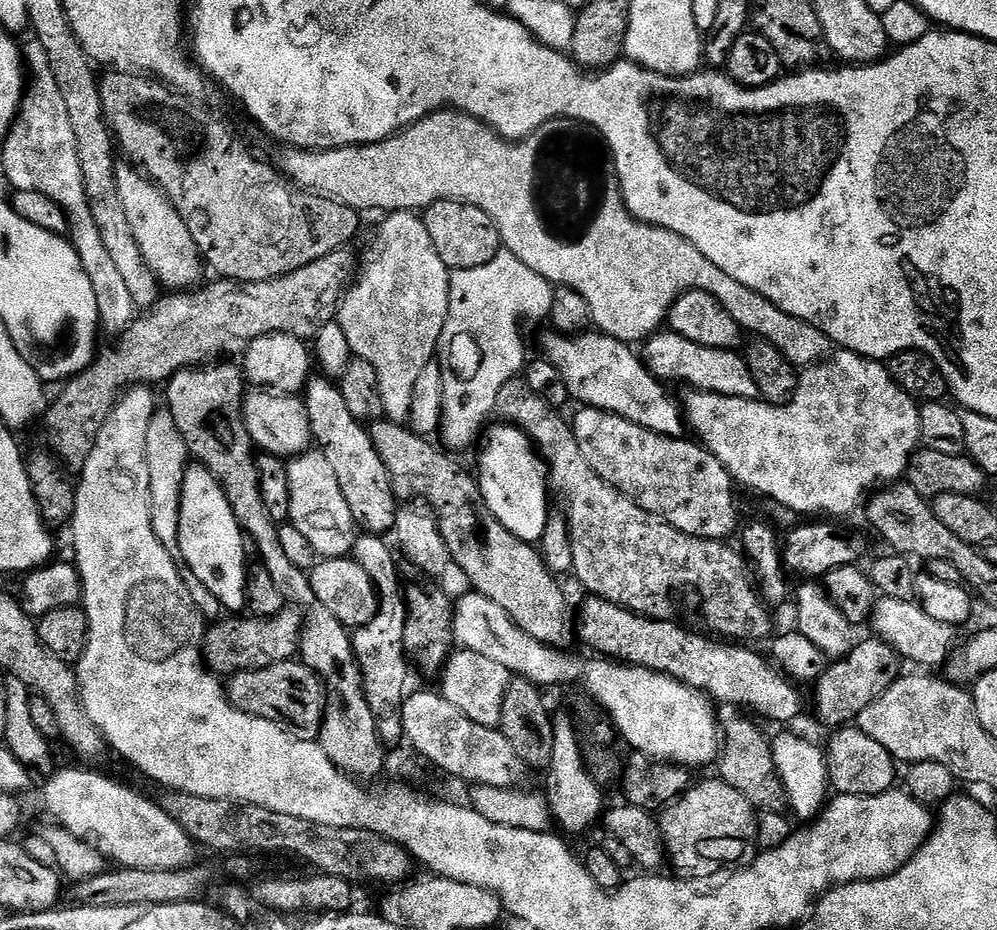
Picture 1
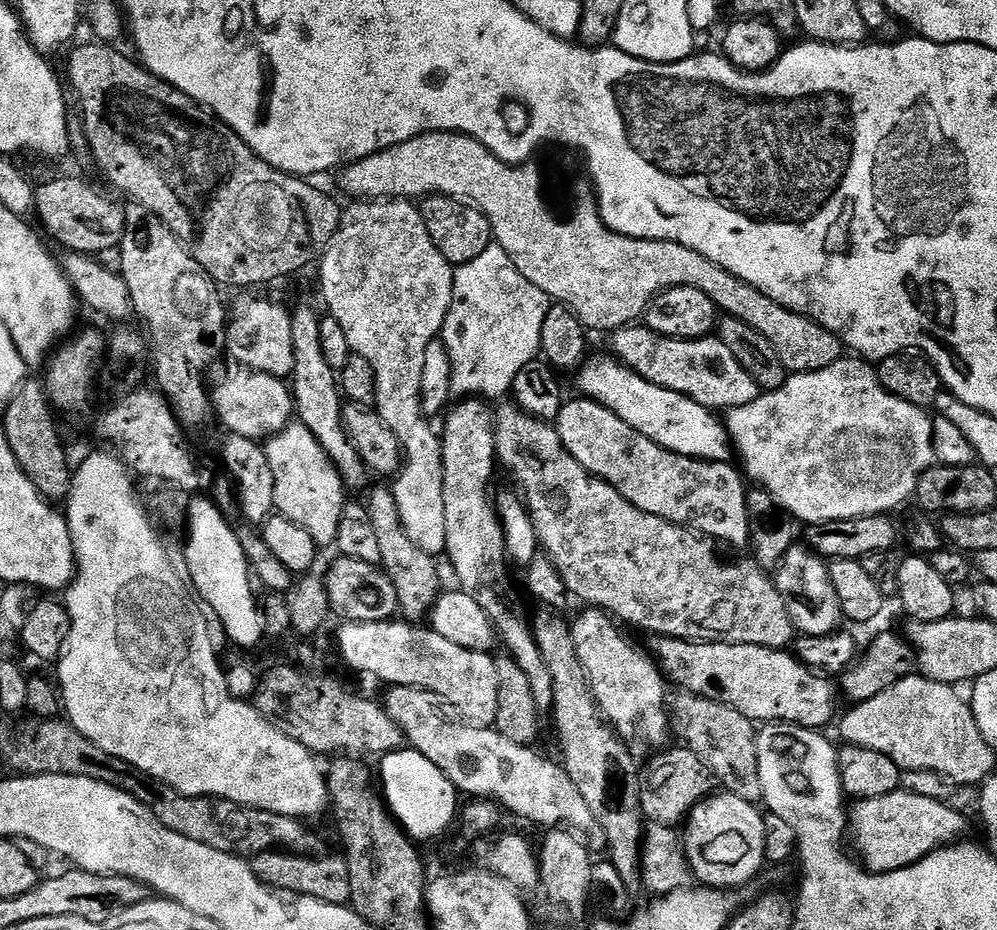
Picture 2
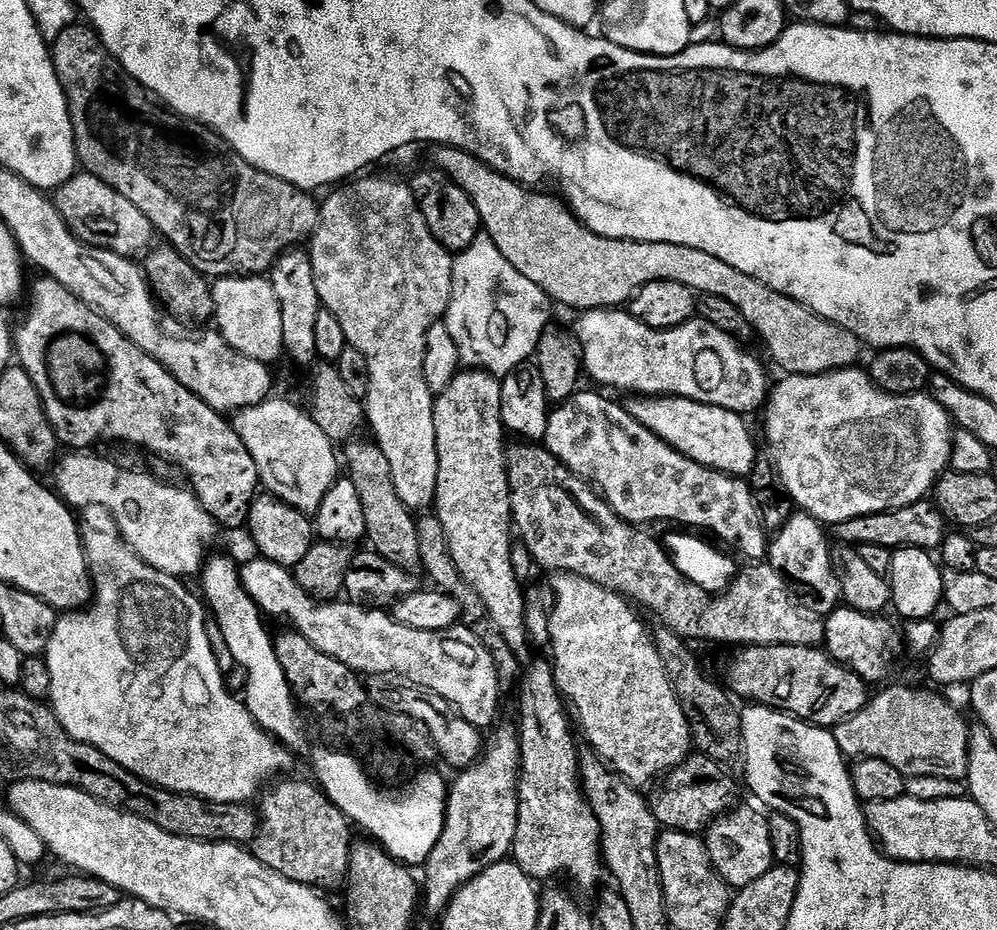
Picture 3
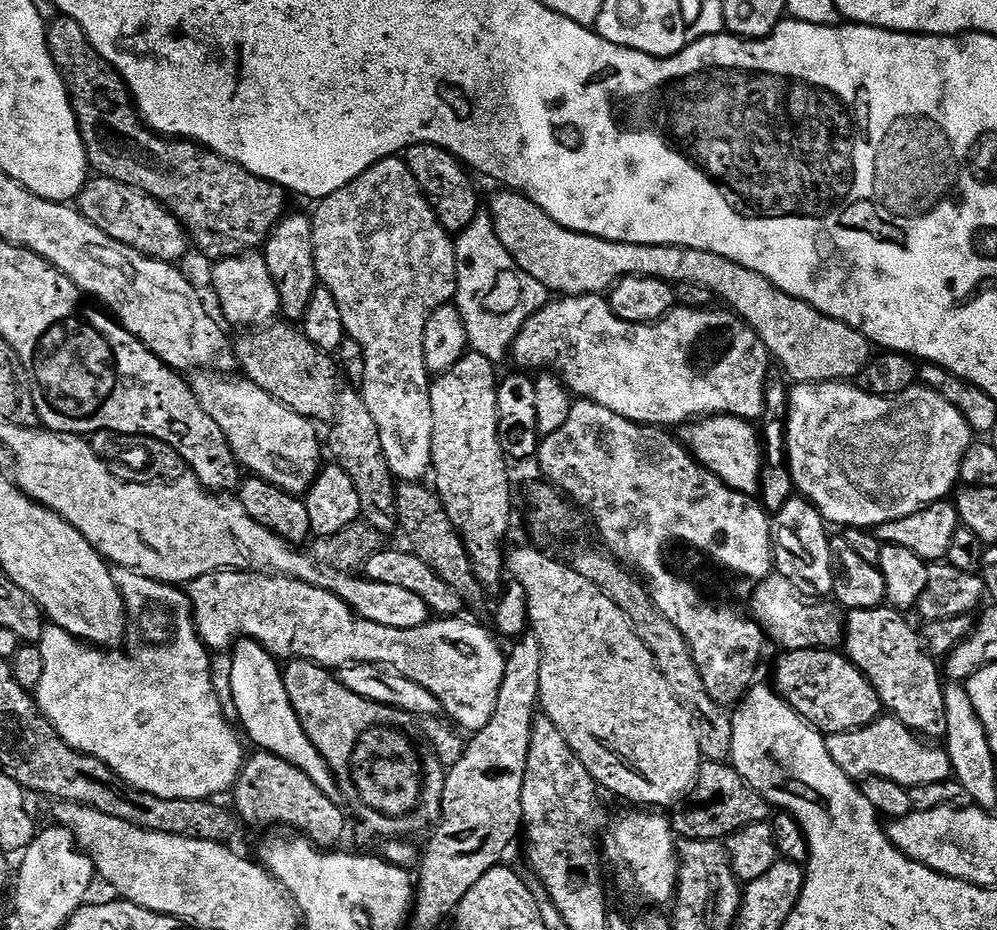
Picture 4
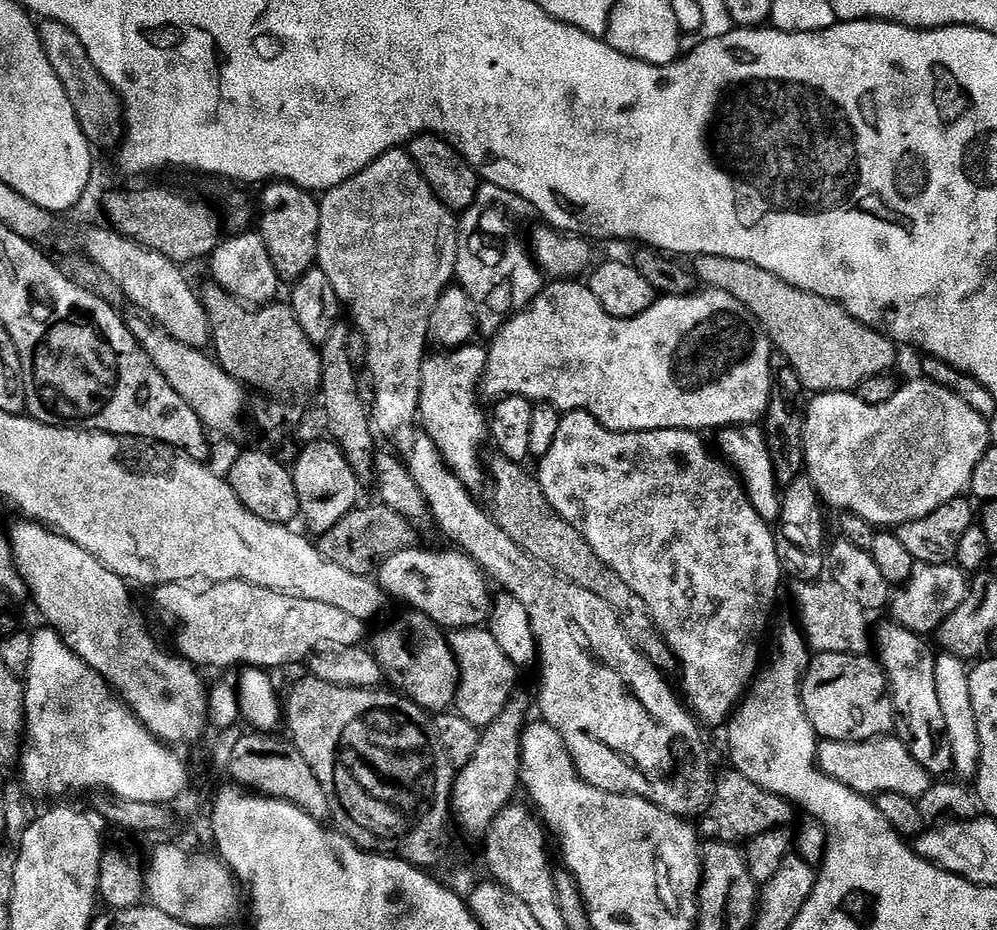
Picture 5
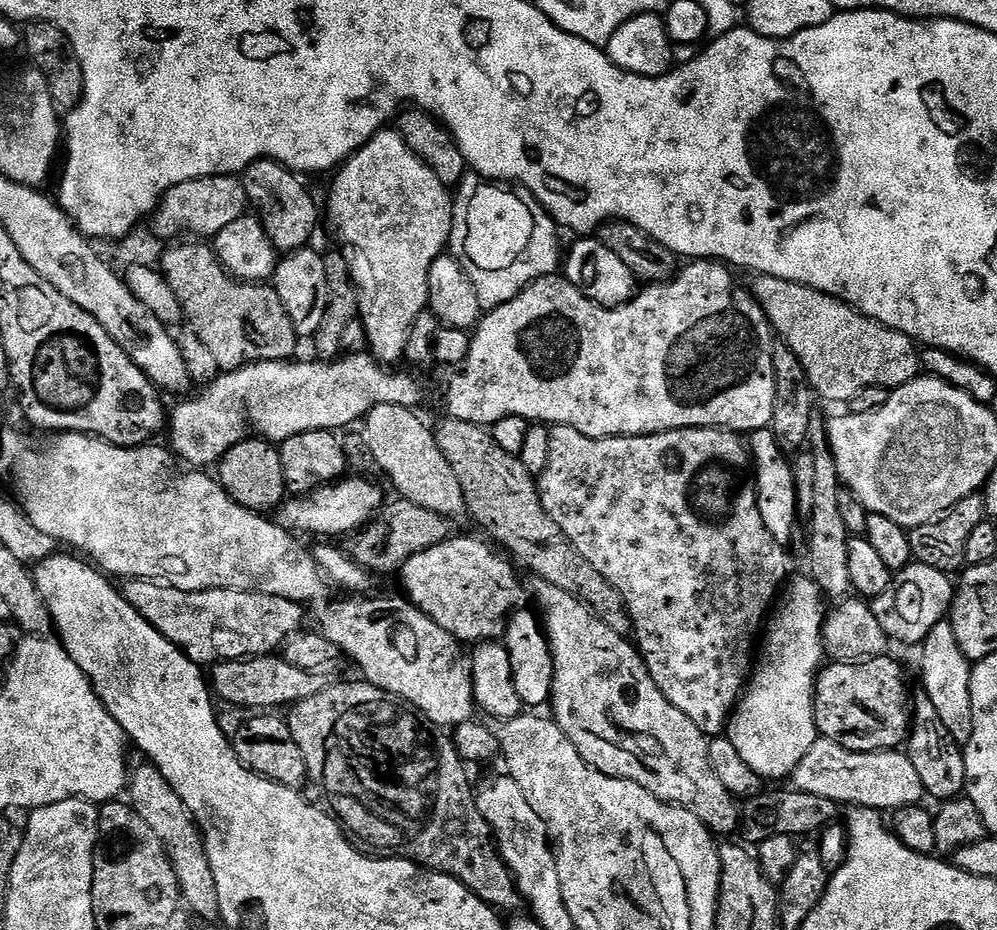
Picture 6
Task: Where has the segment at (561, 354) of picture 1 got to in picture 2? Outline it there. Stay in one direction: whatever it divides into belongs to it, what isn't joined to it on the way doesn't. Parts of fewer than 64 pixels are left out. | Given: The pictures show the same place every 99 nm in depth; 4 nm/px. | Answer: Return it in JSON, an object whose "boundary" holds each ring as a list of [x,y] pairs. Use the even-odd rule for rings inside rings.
{"boundary":[[[589,355],[575,376],[581,397],[596,400],[606,406],[614,414],[618,414],[622,422],[634,426],[638,434],[646,434],[646,438],[658,442],[658,446],[695,460],[728,462],[733,459],[734,449],[732,440],[728,437],[728,429],[725,421],[716,417],[719,415],[715,411],[703,408],[686,394],[666,390],[666,386],[658,386],[642,378],[637,372],[621,364],[615,356]]]}

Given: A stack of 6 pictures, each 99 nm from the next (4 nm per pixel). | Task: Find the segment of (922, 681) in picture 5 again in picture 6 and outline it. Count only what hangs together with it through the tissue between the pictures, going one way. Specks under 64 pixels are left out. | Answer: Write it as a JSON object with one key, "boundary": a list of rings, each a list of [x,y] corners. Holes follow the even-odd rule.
{"boundary":[[[923,690],[917,691],[917,696],[915,693],[910,704],[910,731],[906,741],[906,755],[910,758],[910,762],[914,762],[914,770],[918,770],[918,778],[922,778],[925,793],[929,797],[933,796],[936,802],[957,799],[964,792],[966,766],[961,745],[957,744],[950,730],[942,726],[942,718],[938,718],[938,710],[934,710],[934,702],[930,702],[930,698]]]}

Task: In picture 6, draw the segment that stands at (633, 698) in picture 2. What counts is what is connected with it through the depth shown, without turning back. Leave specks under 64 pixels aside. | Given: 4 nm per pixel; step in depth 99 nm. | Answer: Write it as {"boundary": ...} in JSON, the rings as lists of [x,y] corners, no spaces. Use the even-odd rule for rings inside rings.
{"boundary":[[[389,404],[369,410],[362,421],[362,435],[368,441],[370,454],[374,454],[377,469],[388,475],[389,482],[403,499],[426,506],[426,510],[434,510],[434,514],[463,517],[466,509],[462,486],[458,486],[458,478],[450,462],[446,462],[446,454],[442,454],[438,446],[435,431],[427,428],[416,415],[413,409]],[[542,579],[535,583],[534,600],[540,603],[538,612],[553,656],[551,715],[566,738],[574,742],[574,750],[578,750],[594,770],[626,782],[638,782],[638,786],[654,794],[654,798],[690,810],[690,814],[694,814],[694,818],[698,818],[717,837],[731,837],[728,835],[741,827],[742,808],[737,797],[729,794],[726,786],[718,782],[718,774],[714,774],[708,758],[709,737],[698,730],[698,726],[694,726],[678,706],[670,703],[662,690],[658,690],[644,665],[643,656],[629,637],[610,630],[610,626],[606,626],[606,622],[602,622],[591,608],[574,598],[574,594],[566,594],[566,590],[558,590],[558,586],[547,584]]]}

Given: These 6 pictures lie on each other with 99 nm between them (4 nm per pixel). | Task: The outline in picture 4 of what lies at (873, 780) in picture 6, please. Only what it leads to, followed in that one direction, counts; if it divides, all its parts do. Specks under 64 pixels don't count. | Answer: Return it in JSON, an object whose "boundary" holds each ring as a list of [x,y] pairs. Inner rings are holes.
{"boundary":[[[891,714],[881,715],[872,724],[853,732],[833,732],[826,739],[830,758],[842,766],[850,779],[863,782],[872,776],[890,778],[890,782],[898,782],[898,786],[909,790],[953,779],[952,763],[947,751],[943,747],[936,747],[940,746],[911,732]]]}

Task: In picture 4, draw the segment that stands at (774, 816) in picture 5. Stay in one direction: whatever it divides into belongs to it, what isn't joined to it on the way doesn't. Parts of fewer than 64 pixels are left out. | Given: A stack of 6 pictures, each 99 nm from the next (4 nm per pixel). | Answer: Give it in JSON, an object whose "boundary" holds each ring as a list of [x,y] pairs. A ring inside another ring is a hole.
{"boundary":[[[704,760],[701,763],[694,786],[676,810],[676,813],[671,813],[670,819],[672,830],[680,840],[724,842],[729,836],[741,832],[746,826],[765,823],[770,816],[767,798],[754,791],[731,763],[718,760]]]}

